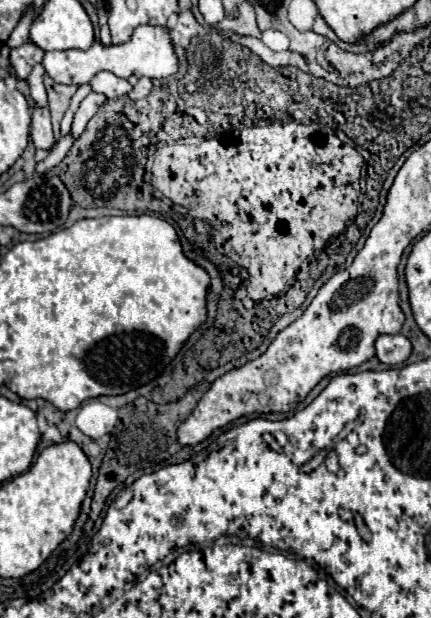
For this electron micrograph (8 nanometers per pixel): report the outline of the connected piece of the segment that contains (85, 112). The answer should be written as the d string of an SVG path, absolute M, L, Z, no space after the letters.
M90 92L82 102L80 102L80 108L74 116L74 124L72 124L72 138L78 140L88 124L88 120L98 112L98 108L102 106L102 102L106 102L106 98L102 94L96 94L96 92Z

